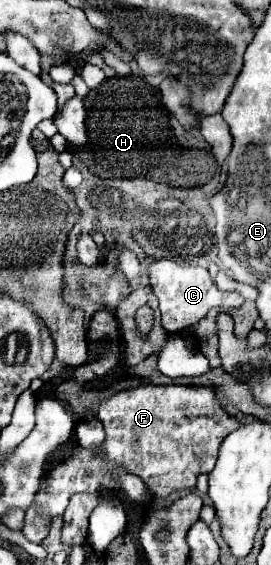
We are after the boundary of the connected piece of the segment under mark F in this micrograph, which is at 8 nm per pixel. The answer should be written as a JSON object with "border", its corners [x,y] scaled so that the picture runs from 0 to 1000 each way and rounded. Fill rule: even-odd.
{"border":[[[524,681],[421,696],[376,710],[362,742],[391,763],[391,816],[443,819],[524,844],[568,880],[716,862],[738,837],[790,830],[804,791],[878,749],[812,720],[804,703],[760,685],[694,681]]]}

